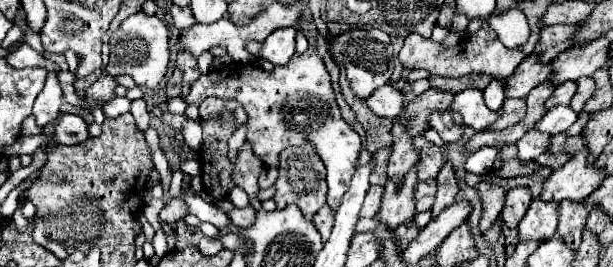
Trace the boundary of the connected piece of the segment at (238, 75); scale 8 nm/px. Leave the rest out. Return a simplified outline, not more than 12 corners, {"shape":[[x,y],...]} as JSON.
{"shape":[[315,47],[285,67],[201,75],[187,103],[235,99],[265,167],[311,141],[327,204],[349,189],[361,139]]}

